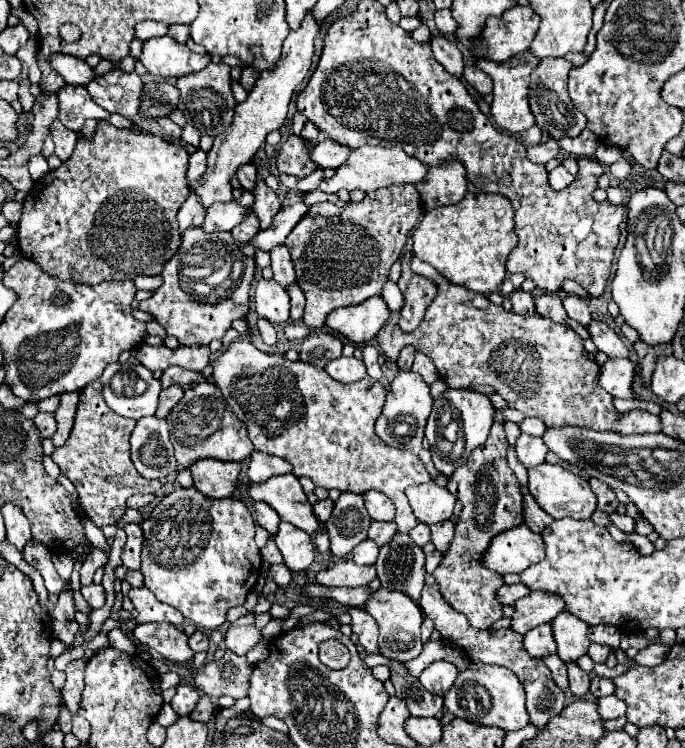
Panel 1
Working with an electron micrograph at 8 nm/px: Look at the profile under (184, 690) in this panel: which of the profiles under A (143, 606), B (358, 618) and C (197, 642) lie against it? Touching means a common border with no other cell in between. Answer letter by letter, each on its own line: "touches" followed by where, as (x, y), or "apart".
A: apart
B: apart
C: apart

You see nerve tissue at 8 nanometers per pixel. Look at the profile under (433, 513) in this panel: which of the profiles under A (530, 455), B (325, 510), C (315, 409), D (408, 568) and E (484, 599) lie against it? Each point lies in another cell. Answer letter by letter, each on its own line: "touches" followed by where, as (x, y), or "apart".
A: apart
B: apart
C: touches (409, 502)
D: apart
E: touches (451, 492)

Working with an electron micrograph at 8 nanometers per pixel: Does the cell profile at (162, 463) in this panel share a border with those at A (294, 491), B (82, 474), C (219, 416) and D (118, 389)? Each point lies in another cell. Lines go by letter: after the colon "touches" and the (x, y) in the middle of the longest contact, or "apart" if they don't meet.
A: apart
B: touches (133, 462)
C: touches (172, 443)
D: touches (145, 416)

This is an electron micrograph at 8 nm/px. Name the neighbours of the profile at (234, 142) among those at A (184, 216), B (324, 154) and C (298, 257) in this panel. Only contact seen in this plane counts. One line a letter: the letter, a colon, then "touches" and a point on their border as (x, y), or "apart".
A: touches (198, 198)
B: apart
C: apart

